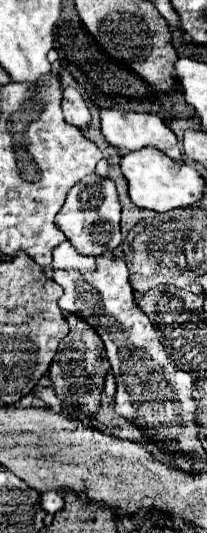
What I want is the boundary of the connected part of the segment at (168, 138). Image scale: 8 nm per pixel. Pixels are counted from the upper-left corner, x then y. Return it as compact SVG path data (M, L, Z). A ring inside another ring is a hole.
M100 109L102 135L114 147L128 151L142 147L156 147L164 151L170 159L180 161L180 147L172 129L164 121L150 113L120 111L120 109Z

